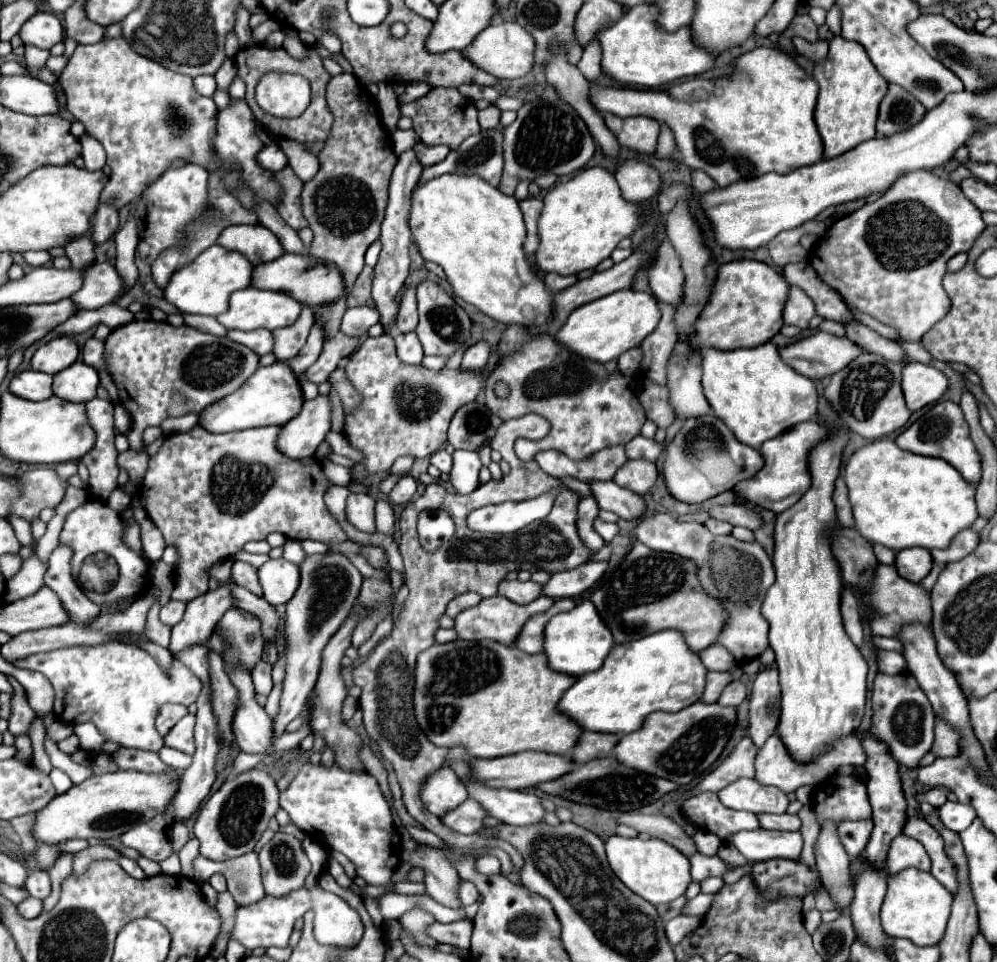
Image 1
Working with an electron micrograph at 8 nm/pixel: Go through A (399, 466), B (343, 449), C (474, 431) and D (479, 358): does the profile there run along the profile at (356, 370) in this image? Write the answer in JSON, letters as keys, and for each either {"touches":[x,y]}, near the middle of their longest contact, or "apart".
{"A":{"touches":[401,456]},"B":{"touches":[354,447]},"C":{"touches":[454,415]},"D":{"touches":[471,369]}}

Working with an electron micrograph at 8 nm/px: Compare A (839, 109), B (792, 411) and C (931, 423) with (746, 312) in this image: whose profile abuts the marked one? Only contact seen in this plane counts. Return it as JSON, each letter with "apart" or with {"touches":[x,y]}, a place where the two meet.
{"A":"apart","B":{"touches":[737,348]},"C":"apart"}

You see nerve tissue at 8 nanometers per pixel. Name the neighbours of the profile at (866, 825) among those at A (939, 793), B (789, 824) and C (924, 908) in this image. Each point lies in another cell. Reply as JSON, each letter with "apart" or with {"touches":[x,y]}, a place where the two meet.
{"A":"apart","B":"apart","C":"apart"}

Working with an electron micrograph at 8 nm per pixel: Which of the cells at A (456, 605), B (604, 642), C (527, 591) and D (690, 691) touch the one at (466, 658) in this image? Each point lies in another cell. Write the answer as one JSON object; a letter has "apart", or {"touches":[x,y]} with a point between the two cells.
{"A":"apart","B":{"touches":[555,670]},"C":"apart","D":{"touches":[567,714]}}

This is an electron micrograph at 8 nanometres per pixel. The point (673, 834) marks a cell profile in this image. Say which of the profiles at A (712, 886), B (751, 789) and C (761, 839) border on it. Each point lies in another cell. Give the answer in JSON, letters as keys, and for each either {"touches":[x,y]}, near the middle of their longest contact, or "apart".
{"A":"apart","B":"apart","C":"apart"}

